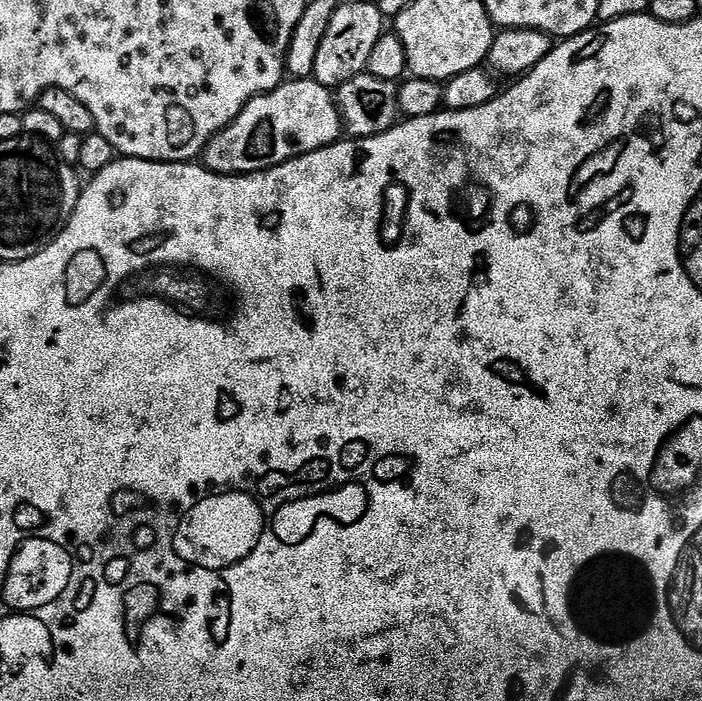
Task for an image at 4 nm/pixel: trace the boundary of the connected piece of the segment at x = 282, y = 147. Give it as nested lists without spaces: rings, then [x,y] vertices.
[[[292,78],[280,83],[272,92],[255,96],[240,111],[238,118],[234,118],[234,122],[230,122],[221,132],[214,134],[214,138],[210,138],[210,142],[204,147],[202,164],[209,172],[219,176],[248,176],[252,172],[261,172],[284,164],[287,160],[317,152],[319,148],[327,148],[341,139],[341,136],[340,113],[336,109],[333,93],[323,88],[315,78]]]

